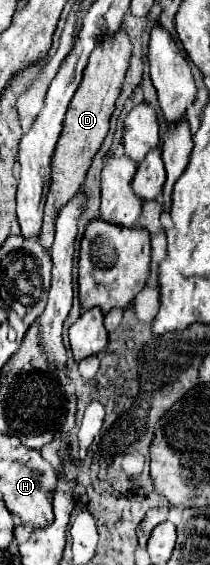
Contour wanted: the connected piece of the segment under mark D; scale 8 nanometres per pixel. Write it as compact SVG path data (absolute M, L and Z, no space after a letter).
M119 31L105 43L99 43L89 57L81 85L69 103L59 141L55 145L55 155L51 159L51 185L49 185L49 193L45 199L43 231L39 235L39 239L47 251L51 249L51 243L53 243L55 217L57 217L59 209L77 195L81 183L85 181L85 173L91 165L91 159L97 153L97 149L101 147L101 143L109 131L109 117L111 117L111 113L115 109L115 101L121 93L125 71L129 67L129 57L131 57L131 43L129 43L129 37L125 31Z

